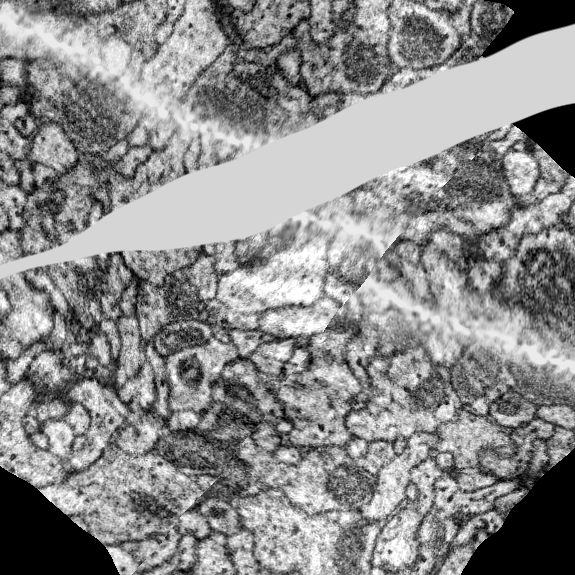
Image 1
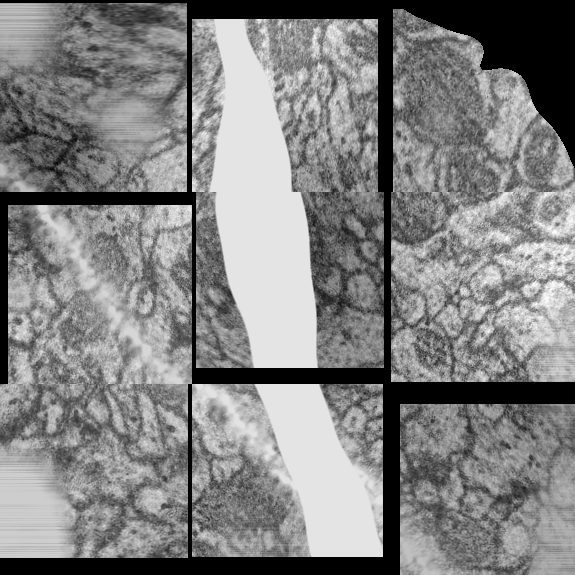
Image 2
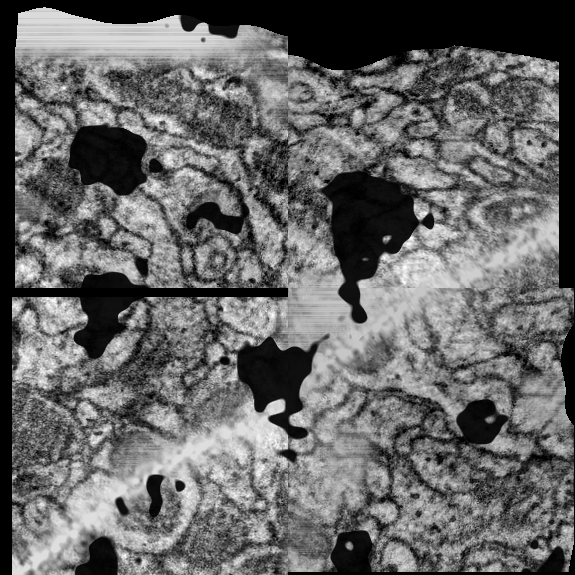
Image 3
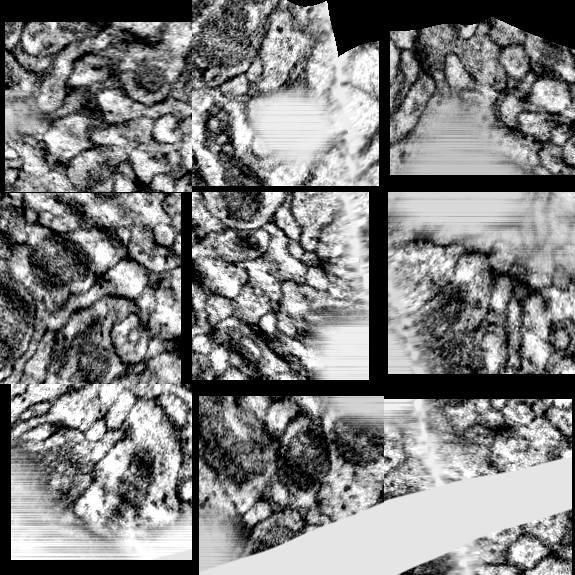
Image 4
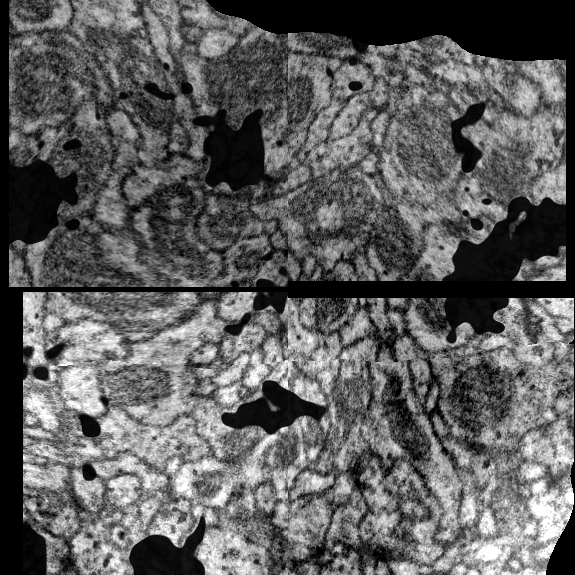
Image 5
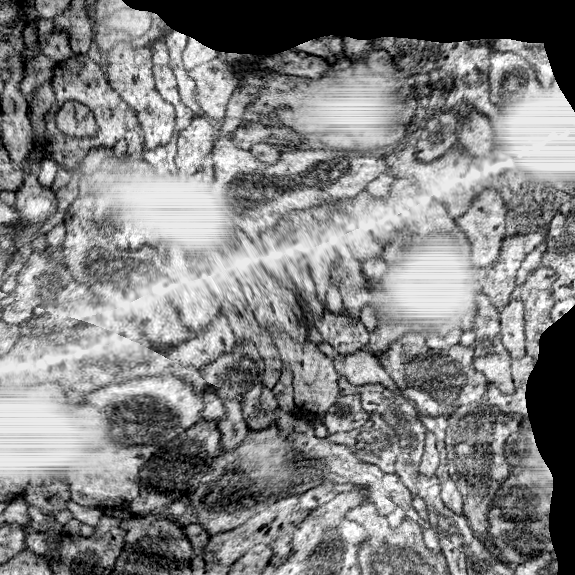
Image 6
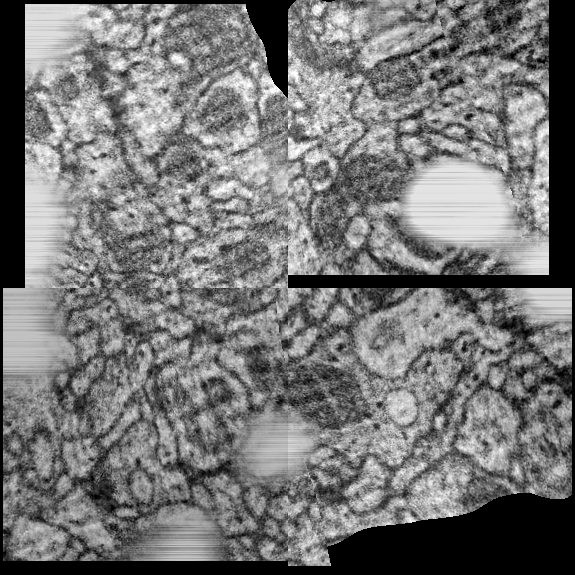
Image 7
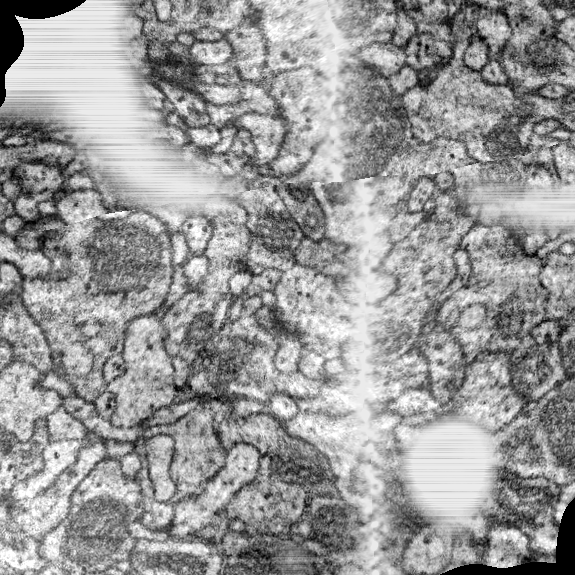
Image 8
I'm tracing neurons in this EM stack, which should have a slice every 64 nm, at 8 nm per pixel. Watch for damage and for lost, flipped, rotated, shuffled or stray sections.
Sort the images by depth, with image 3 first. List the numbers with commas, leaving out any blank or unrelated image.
3, 4, 6, 5, 7, 1, 8, 2

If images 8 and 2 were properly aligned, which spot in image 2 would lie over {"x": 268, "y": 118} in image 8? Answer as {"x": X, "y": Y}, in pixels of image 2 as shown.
{"x": 153, "y": 465}

